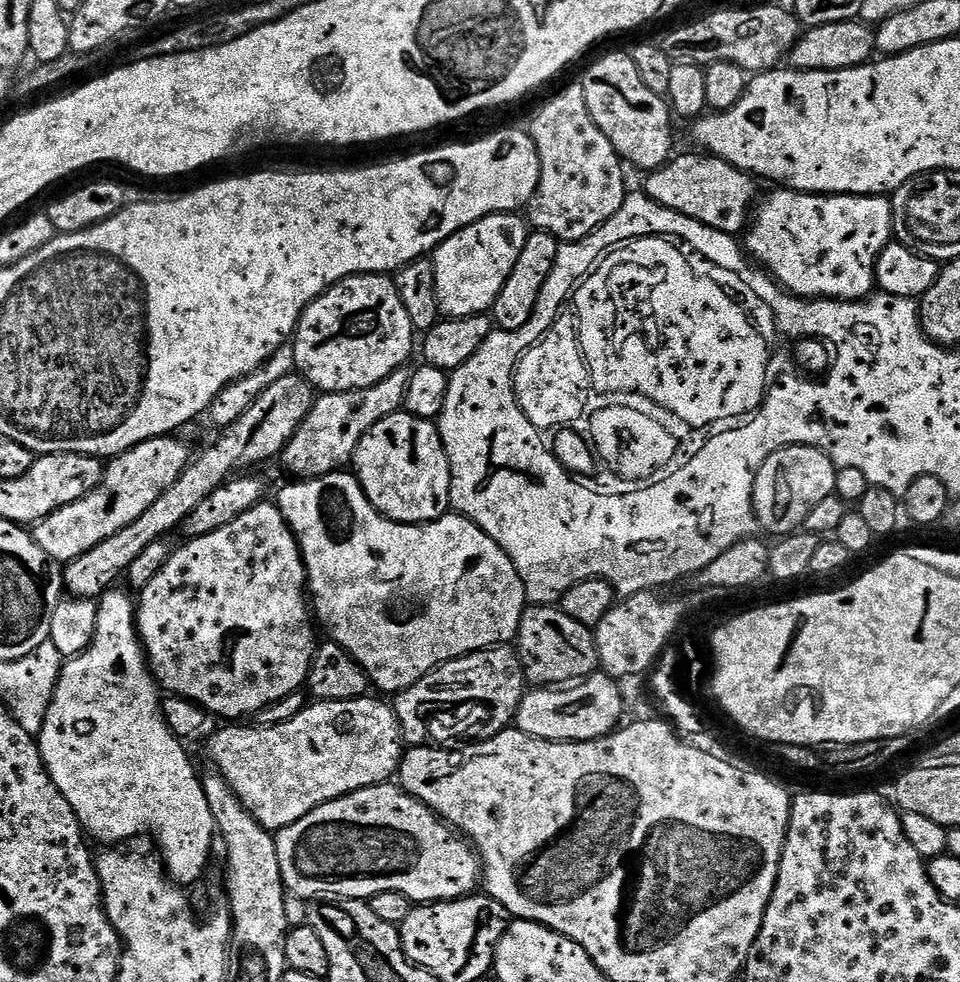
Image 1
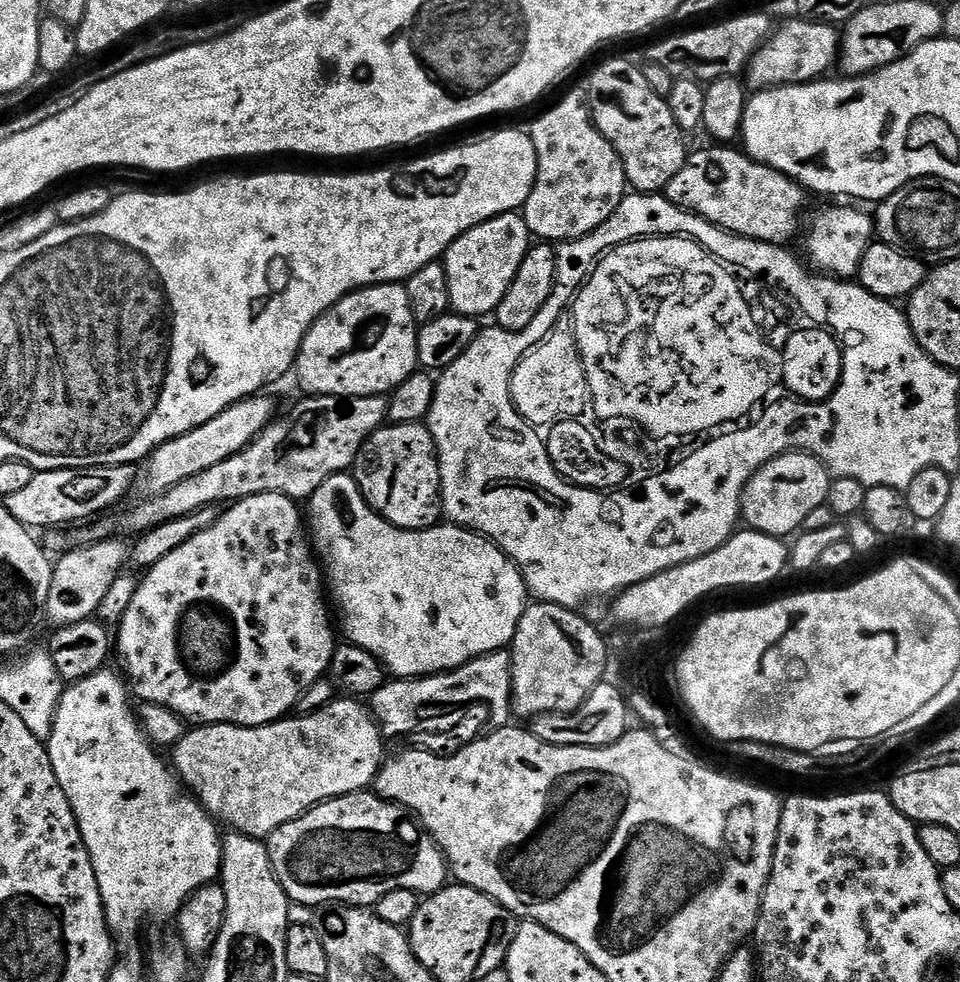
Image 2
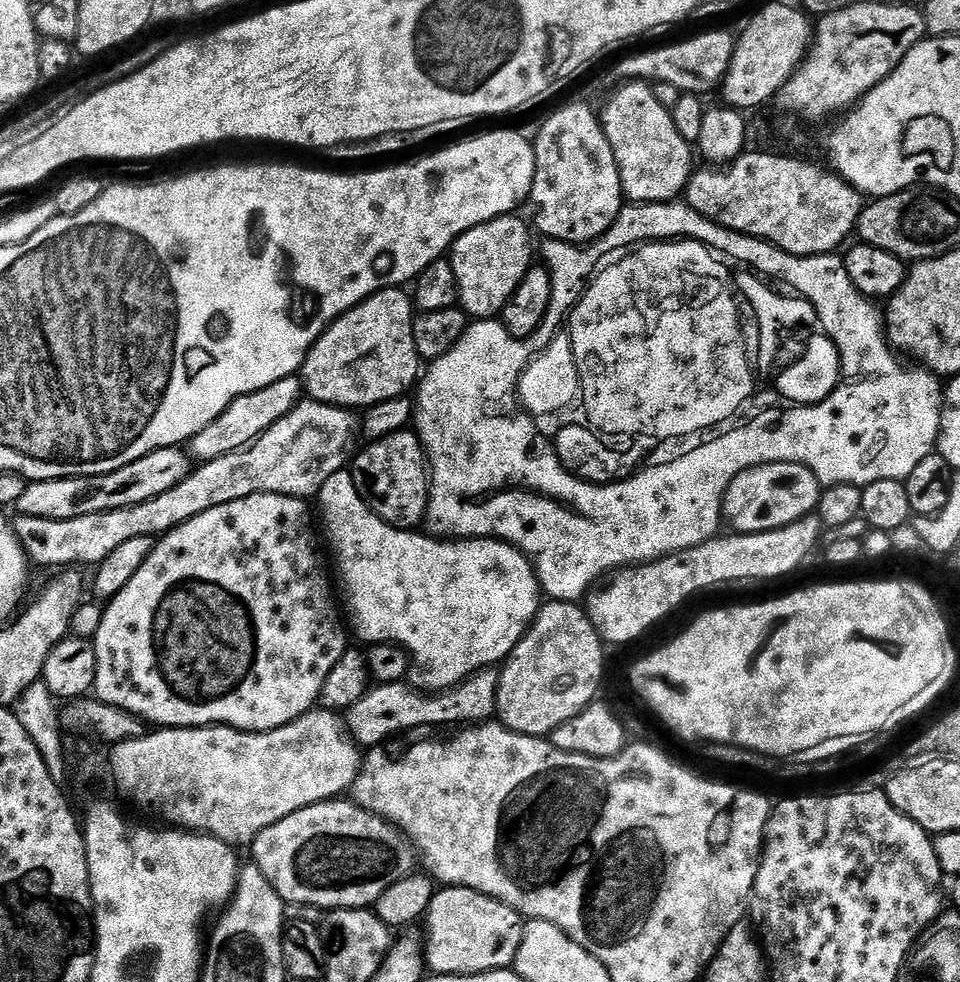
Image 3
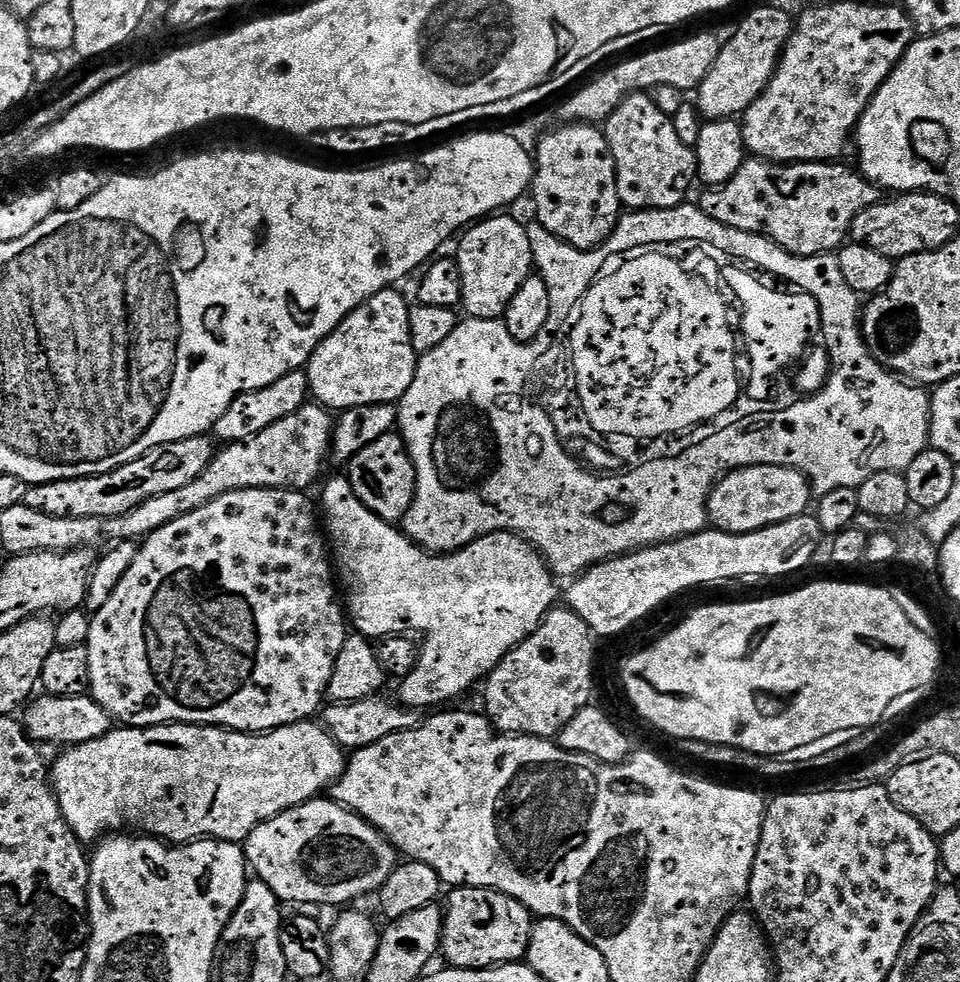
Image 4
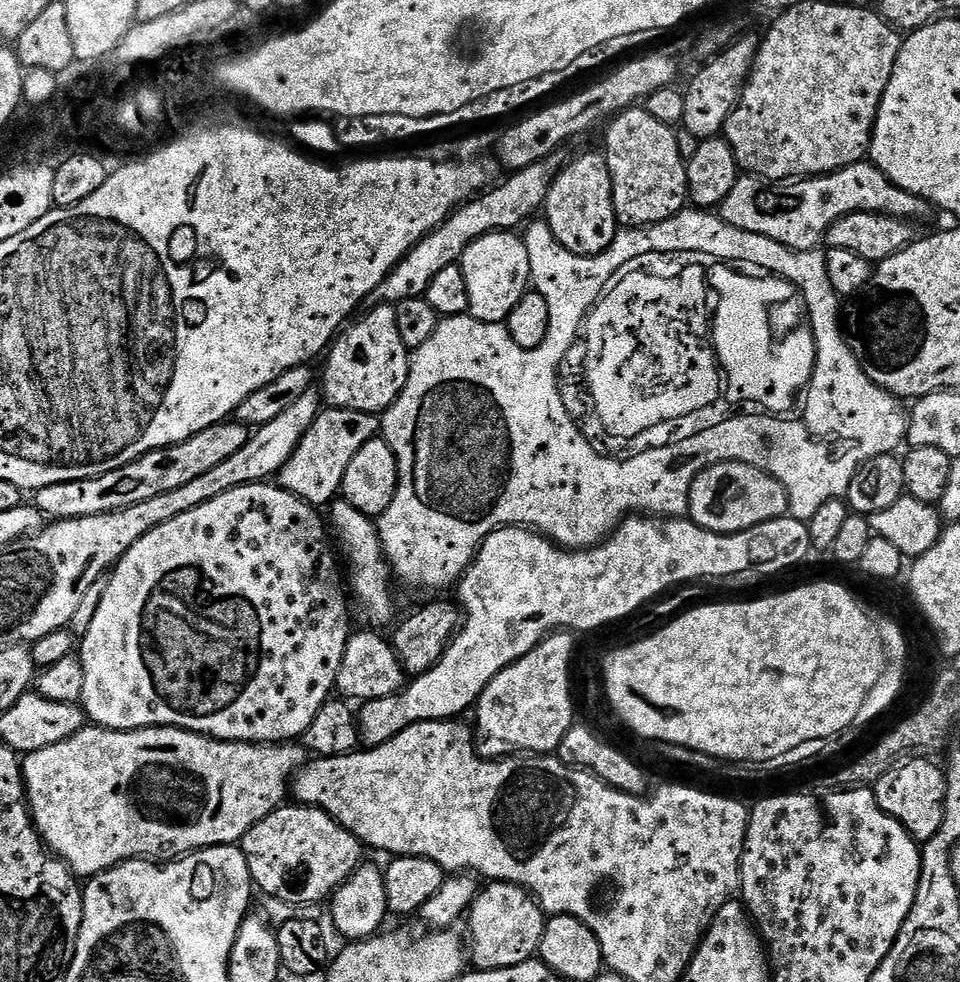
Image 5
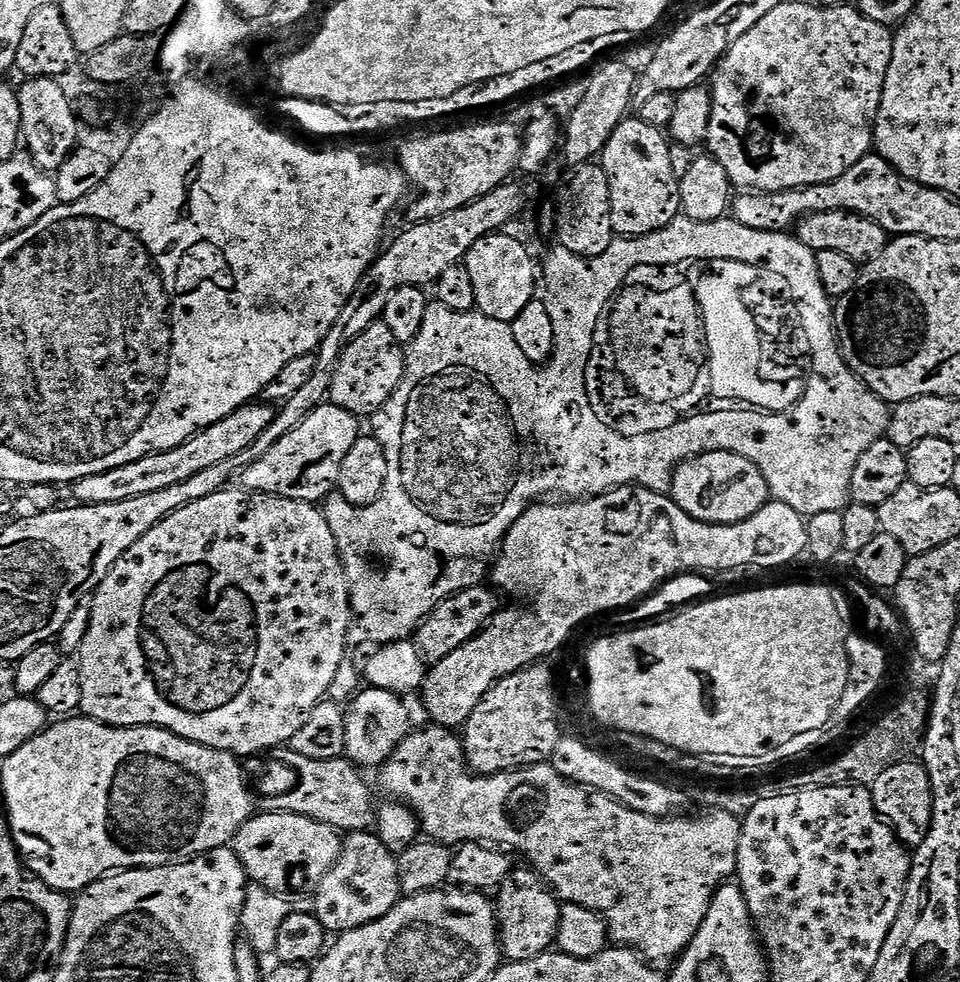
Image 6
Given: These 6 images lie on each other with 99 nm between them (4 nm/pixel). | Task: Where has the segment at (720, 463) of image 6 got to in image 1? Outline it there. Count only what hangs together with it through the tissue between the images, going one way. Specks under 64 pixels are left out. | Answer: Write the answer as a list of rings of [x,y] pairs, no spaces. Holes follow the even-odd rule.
[[[795,444],[794,446],[790,446],[789,448],[783,448],[782,450],[778,450],[774,454],[770,454],[766,458],[766,462],[764,465],[758,470],[758,474],[756,475],[756,481],[754,482],[754,498],[752,501],[754,502],[754,510],[756,511],[756,523],[759,525],[761,529],[764,528],[768,532],[773,532],[773,537],[783,538],[799,529],[801,525],[805,523],[808,519],[808,515],[810,514],[810,510],[814,510],[814,506],[818,506],[818,502],[822,502],[828,496],[833,495],[836,491],[836,465],[834,463],[833,457],[829,455],[825,449],[822,448],[812,448],[808,444]]]

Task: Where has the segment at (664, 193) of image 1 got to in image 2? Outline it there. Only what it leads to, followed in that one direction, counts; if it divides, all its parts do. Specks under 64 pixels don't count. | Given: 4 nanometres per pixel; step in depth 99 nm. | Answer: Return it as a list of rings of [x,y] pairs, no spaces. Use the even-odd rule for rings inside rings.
[[[732,146],[712,147],[716,148],[704,148],[701,152],[693,151],[689,155],[682,170],[678,170],[678,174],[674,174],[674,178],[670,178],[666,189],[668,200],[674,202],[674,206],[678,206],[682,210],[693,212],[694,215],[701,216],[703,220],[709,220],[716,227],[723,228],[725,232],[754,238],[767,244],[791,245],[790,242],[795,238],[796,231],[798,231],[798,236],[802,228],[800,211],[804,208],[805,189],[786,174],[750,159],[743,151],[735,152]]]

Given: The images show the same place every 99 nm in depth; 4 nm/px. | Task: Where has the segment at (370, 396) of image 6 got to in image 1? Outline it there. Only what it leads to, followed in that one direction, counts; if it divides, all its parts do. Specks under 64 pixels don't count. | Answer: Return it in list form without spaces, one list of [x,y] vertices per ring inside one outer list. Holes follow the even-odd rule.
[[[384,274],[351,276],[327,288],[319,298],[308,306],[296,326],[292,356],[296,359],[295,371],[303,376],[313,389],[321,393],[349,392],[359,388],[373,388],[390,374],[409,363],[414,333],[410,314],[398,298],[395,279]]]

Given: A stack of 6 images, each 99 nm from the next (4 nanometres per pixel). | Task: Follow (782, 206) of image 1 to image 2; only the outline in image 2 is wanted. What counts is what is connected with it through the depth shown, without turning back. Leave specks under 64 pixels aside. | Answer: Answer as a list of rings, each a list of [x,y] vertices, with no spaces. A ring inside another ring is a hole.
[[[852,207],[856,208],[824,208],[813,214],[809,224],[807,221],[803,255],[815,271],[837,278],[852,278],[859,273],[862,258],[874,242],[874,220],[860,209],[863,207]]]

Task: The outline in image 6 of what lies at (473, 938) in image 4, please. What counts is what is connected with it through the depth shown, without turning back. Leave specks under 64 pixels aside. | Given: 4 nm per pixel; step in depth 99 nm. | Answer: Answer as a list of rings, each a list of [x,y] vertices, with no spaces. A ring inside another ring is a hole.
[[[513,867],[494,896],[500,925],[500,947],[509,961],[533,960],[555,945],[560,926],[561,901],[547,880],[531,867]]]

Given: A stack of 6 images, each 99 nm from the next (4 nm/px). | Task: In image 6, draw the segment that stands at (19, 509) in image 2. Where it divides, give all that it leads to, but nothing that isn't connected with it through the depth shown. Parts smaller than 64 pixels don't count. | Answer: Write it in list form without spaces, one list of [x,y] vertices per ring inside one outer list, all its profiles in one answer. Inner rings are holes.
[[[246,403],[209,428],[201,428],[185,444],[165,452],[151,452],[149,456],[138,458],[138,462],[130,462],[126,466],[77,480],[71,485],[70,491],[80,499],[77,501],[81,505],[85,505],[122,502],[126,498],[138,498],[138,494],[154,494],[154,490],[166,490],[166,486],[186,482],[186,478],[194,478],[194,474],[210,466],[218,466],[218,462],[226,462],[226,458],[242,454],[242,450],[254,446],[262,432],[274,422],[276,414],[277,409],[271,403]]]

